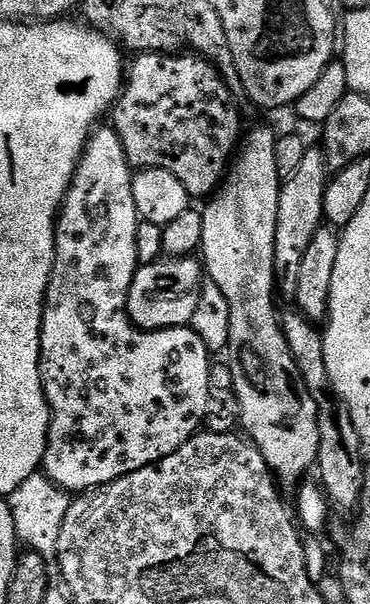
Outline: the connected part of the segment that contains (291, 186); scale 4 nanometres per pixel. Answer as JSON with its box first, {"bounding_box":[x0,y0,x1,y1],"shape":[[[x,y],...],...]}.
{"bounding_box":[274,148,332,300],"shape":[[[308,148],[304,152],[304,161],[291,178],[281,183],[282,191],[278,201],[278,219],[276,220],[276,244],[274,245],[274,276],[276,290],[287,300],[296,296],[296,275],[300,273],[300,260],[312,236],[324,225],[324,192],[332,177],[332,171],[326,164],[326,152],[321,148]]]}

